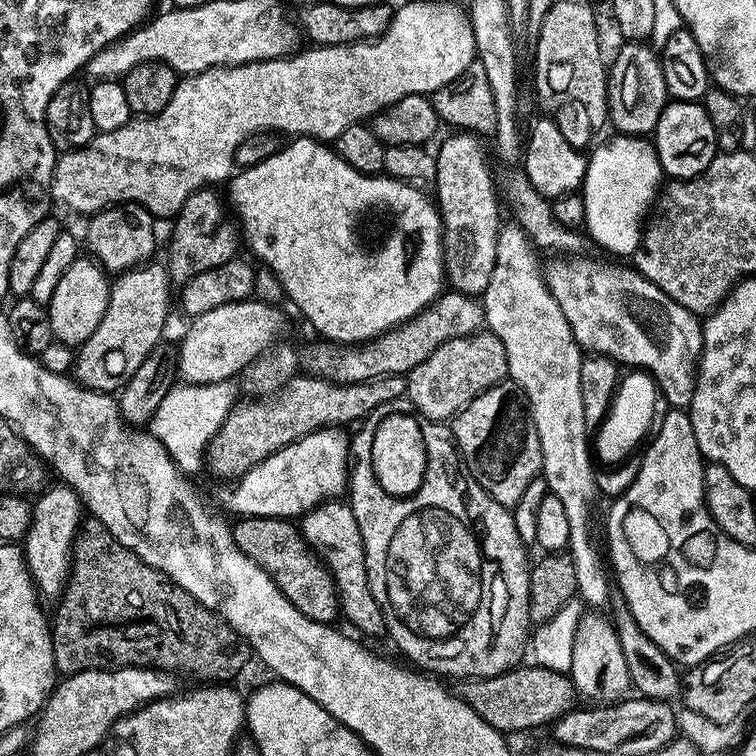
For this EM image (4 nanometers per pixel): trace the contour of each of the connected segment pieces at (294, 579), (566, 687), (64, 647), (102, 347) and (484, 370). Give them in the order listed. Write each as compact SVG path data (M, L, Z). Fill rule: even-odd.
M244 518L235 525L237 546L258 564L307 618L314 622L335 625L341 619L340 596L332 574L319 556L305 542L301 529L286 520Z
M537 666L524 667L486 680L463 681L457 685L457 697L469 704L490 726L505 734L528 732L547 724L549 727L566 714L577 711L578 693L571 675Z
M93 518L83 521L80 532L76 535L76 543L72 545L72 574L68 577L68 586L64 589L64 594L59 604L60 609L56 612L56 620L54 616L52 641L54 642L56 671L64 678L89 672L90 670L110 672L114 668L155 668L157 672L171 672L179 674L181 677L183 677L182 675L193 676L196 680L204 680L200 682L232 682L232 679L247 666L248 658L250 660L247 651L244 651L244 653L239 652L236 648L228 648L231 646L232 640L234 641L234 633L220 616L198 604L186 590L180 589L166 574L152 569L141 558L138 558L138 554L134 554L122 546L120 542L111 536L110 530L106 526Z
M149 263L147 266L133 268L123 273L112 285L110 306L106 310L106 318L102 318L102 326L94 330L94 338L86 342L82 351L77 355L74 365L74 376L77 381L90 391L116 394L123 390L138 374L142 367L157 348L161 347L164 327L168 324L168 311L172 308L172 291L174 285L168 279L168 269L163 263Z
M485 330L477 336L446 342L446 346L434 350L422 366L408 373L407 399L412 400L411 407L427 420L452 422L478 397L486 394L486 390L505 383L509 376L506 346L502 346L493 332Z

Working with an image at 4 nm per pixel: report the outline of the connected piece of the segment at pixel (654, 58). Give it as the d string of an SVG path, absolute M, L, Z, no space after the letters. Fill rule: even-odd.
M648 42L625 43L623 47L608 69L608 118L619 135L648 138L670 103L661 53Z

